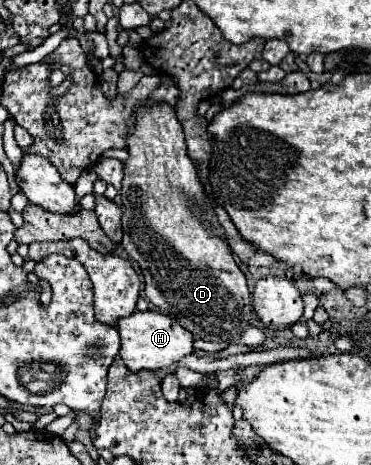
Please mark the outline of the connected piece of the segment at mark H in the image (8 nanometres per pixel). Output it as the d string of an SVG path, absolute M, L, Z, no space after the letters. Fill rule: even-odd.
M136 310L134 314L118 320L118 332L122 338L120 356L130 370L168 368L194 350L192 334L186 328L182 328L178 322L174 322L170 316L154 310L146 310L146 312Z

